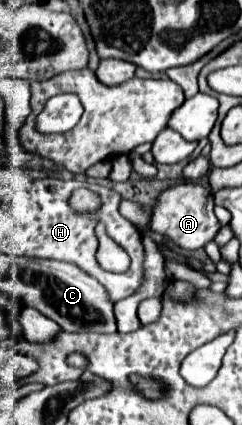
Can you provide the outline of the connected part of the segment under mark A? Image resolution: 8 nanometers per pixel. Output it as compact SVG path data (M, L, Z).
M183 182L183 184L175 184L171 188L165 188L159 196L157 196L157 204L151 212L151 230L171 238L177 246L185 248L185 250L197 250L203 248L207 242L211 242L217 234L217 230L221 228L219 220L213 214L213 196L207 190L207 186L197 184L197 182Z

